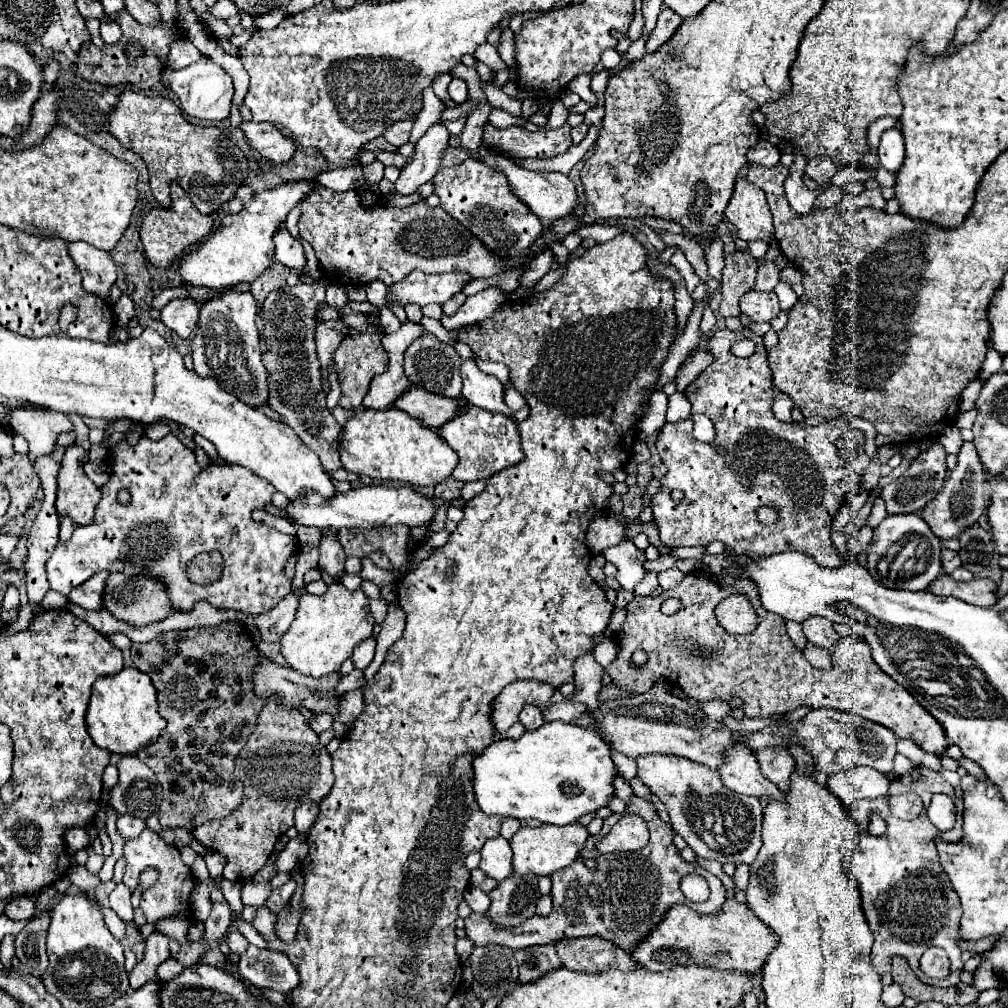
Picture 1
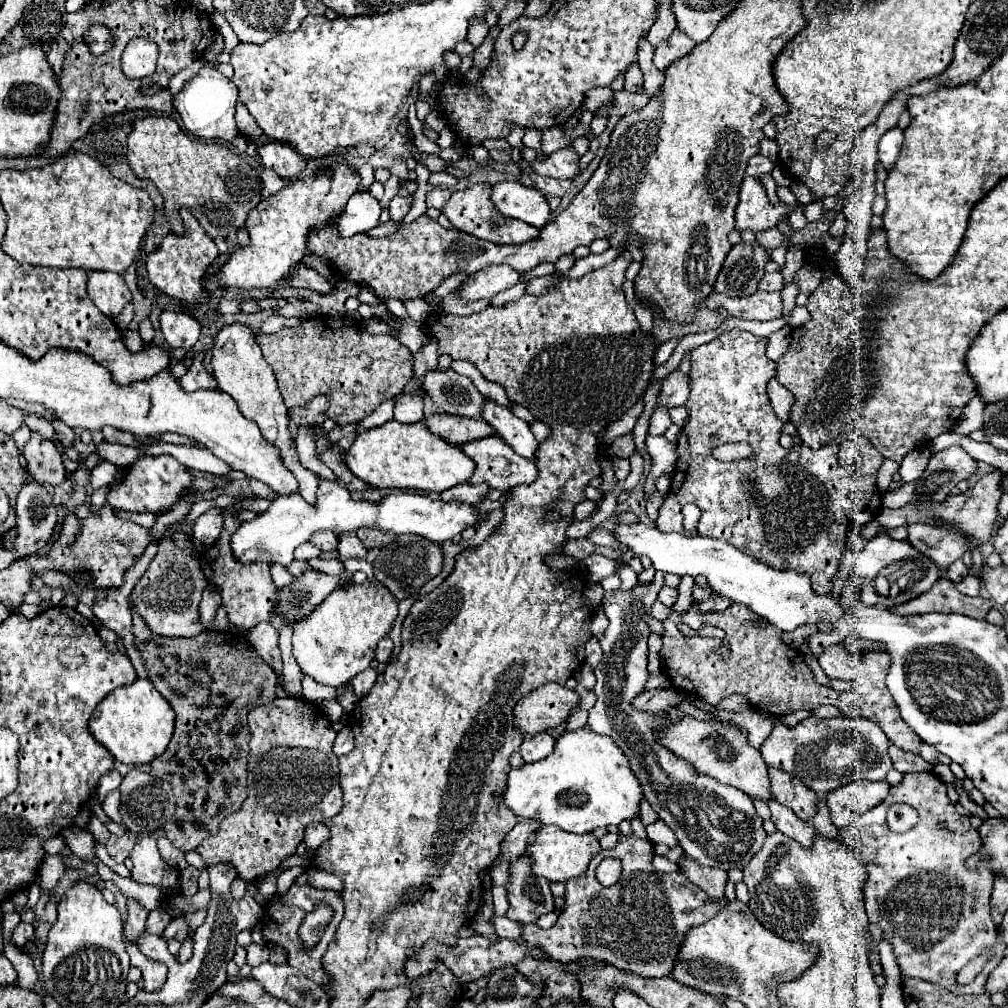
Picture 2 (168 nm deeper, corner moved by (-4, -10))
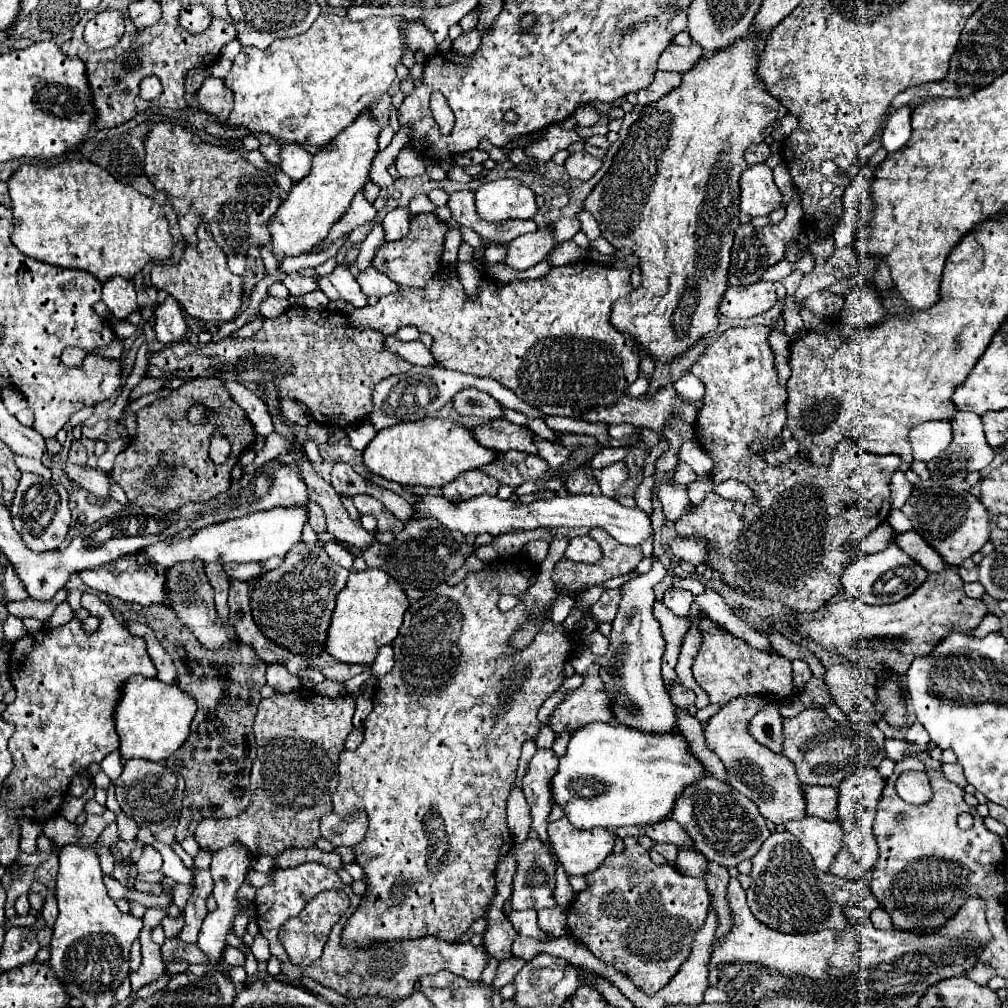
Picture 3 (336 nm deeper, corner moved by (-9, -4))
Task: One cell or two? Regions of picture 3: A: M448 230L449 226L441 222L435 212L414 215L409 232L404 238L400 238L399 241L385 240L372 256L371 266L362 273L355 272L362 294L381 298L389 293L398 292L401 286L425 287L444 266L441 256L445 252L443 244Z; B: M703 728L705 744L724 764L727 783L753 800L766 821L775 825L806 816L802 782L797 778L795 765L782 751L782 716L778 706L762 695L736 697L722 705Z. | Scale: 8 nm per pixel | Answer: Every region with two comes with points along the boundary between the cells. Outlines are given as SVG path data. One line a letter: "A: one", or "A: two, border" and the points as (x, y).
A: two, border (370, 267), (375, 267), (400, 286)
B: two, border (769, 702), (748, 721), (747, 730), (759, 742), (779, 754)

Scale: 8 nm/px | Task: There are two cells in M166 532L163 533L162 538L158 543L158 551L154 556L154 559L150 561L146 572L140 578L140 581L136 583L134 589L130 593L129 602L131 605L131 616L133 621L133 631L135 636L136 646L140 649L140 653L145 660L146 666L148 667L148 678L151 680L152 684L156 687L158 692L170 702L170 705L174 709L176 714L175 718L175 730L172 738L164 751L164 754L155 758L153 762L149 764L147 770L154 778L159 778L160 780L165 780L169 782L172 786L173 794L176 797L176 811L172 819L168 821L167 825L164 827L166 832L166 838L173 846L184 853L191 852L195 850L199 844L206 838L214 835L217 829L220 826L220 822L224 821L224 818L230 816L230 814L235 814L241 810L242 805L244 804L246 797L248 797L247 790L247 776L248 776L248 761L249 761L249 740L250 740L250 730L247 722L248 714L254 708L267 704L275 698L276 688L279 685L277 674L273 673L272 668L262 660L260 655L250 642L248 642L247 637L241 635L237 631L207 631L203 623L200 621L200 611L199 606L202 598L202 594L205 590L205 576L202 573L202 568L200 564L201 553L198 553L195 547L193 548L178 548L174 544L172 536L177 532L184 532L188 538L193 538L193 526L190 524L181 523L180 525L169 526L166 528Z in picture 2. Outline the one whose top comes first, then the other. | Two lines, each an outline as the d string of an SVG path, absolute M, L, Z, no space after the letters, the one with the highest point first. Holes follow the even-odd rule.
M181 523L169 526L158 543L158 551L150 561L146 572L136 583L130 593L131 607L142 616L150 630L161 636L176 638L192 638L205 633L206 629L200 621L199 606L205 590L205 576L200 564L201 553L193 548L178 548L172 536L184 532L188 538L193 538L193 526Z
M131 607L131 616L133 621L133 631L135 636L136 646L140 649L140 653L145 660L146 666L148 667L148 678L151 680L152 684L156 687L158 692L170 702L170 705L174 709L176 714L175 718L175 730L172 738L164 751L164 754L155 758L153 762L149 764L147 770L154 778L159 778L160 780L165 780L169 782L172 786L173 794L176 797L176 811L172 819L168 821L167 825L164 827L166 832L166 838L173 846L184 853L191 852L195 850L199 844L206 838L214 835L220 826L220 822L224 821L224 818L230 816L230 814L235 814L241 810L246 797L248 797L247 790L247 776L248 776L248 761L249 761L249 740L250 740L250 730L247 722L248 714L254 708L267 704L275 698L276 688L279 685L277 674L273 673L272 668L262 660L260 655L250 642L248 642L247 637L241 635L237 631L205 631L205 633L199 634L192 638L176 638L169 636L161 636L161 634L156 634L150 630L148 624L144 621L142 616L135 610L135 607Z

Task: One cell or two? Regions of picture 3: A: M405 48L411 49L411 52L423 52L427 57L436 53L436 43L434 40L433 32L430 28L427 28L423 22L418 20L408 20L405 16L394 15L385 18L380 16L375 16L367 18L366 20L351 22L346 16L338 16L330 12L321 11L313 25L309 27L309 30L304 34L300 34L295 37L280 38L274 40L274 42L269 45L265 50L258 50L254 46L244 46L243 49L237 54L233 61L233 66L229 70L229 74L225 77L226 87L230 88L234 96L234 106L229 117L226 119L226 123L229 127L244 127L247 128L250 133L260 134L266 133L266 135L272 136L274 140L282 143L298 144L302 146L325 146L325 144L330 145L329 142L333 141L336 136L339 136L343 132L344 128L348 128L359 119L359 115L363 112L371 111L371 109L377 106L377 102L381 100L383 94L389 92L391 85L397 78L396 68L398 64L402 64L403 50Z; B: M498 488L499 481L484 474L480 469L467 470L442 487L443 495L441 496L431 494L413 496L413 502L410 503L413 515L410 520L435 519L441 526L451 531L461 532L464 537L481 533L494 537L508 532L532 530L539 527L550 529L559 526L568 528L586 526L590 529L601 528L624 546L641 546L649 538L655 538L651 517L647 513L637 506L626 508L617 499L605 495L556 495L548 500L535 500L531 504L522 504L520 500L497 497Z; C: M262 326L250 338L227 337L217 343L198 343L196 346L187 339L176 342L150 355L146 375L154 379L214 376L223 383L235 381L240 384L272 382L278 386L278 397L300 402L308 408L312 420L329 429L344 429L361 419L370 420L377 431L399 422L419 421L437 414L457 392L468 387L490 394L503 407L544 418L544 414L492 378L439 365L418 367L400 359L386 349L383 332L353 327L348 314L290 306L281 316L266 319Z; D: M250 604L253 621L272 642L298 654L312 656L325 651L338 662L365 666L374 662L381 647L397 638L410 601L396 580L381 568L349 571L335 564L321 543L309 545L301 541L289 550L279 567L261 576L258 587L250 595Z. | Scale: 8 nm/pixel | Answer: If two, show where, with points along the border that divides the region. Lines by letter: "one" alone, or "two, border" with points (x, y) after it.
A: one
B: two, border (441, 495), (446, 499), (454, 501), (472, 498), (475, 495), (495, 495)
C: two, border (411, 364), (406, 371), (385, 377), (373, 388), (373, 404), (366, 418)
D: two, border (350, 571), (345, 584), (335, 596), (335, 604), (330, 615), (323, 643), (324, 650)

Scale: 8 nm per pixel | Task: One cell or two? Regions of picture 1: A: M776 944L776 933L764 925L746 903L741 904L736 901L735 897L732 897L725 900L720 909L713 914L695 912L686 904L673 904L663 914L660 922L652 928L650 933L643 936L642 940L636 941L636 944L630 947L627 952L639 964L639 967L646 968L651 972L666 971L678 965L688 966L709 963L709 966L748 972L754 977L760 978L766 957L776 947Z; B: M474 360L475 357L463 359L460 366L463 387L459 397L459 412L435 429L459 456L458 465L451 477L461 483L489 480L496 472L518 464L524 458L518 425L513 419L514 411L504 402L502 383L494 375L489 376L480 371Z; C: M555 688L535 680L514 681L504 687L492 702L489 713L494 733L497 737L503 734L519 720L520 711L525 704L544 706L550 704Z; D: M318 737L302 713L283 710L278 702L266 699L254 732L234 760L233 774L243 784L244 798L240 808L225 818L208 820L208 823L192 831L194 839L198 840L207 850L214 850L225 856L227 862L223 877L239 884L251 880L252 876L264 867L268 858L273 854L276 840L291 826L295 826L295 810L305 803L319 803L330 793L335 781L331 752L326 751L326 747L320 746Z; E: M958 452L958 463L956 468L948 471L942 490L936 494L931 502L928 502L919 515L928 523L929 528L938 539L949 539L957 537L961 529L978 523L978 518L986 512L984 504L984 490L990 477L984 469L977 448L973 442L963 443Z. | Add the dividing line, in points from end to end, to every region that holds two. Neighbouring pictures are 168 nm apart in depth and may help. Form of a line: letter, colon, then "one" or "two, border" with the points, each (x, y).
A: one
B: two, border (461, 394), (468, 402), (478, 407), (503, 412), (512, 417)
C: one
D: one
E: one

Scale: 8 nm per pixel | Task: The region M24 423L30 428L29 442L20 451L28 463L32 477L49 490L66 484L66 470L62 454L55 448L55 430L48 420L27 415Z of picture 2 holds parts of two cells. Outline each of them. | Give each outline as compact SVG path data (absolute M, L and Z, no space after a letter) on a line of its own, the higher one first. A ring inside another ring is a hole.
M27 415L27 418L24 418L24 423L30 428L30 431L39 432L46 439L51 439L54 442L55 430L51 427L48 420L37 418L35 415Z
M31 431L29 442L22 448L21 453L28 463L32 477L49 490L66 484L66 470L62 462L62 454L55 448L51 439L46 439L39 432Z

